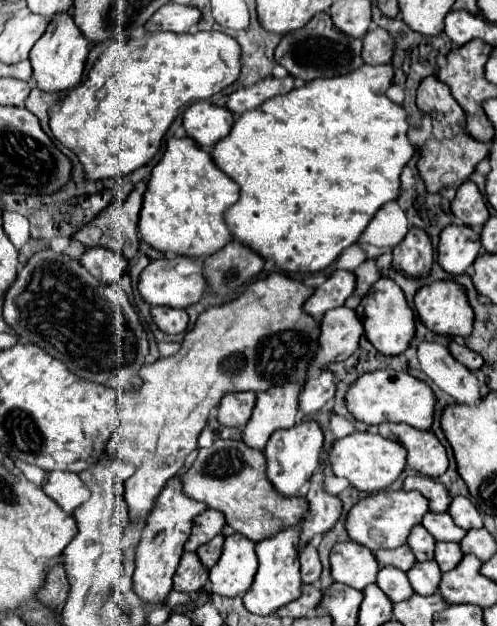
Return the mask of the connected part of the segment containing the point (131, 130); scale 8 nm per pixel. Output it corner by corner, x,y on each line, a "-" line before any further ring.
146,32
142,38
112,42
108,50
104,50
94,62
88,78
58,100
58,106
50,112
50,128
56,140
76,154
82,164
84,178
102,180
110,176
122,176
154,158
166,130
178,116
180,106
198,102
194,98
206,100
222,92
238,80
238,74
240,46
224,32

